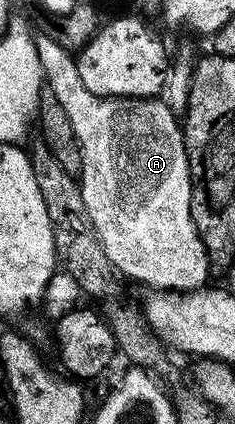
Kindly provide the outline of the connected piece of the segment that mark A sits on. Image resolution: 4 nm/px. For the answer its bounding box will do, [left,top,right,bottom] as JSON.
[36,34,209,292]

